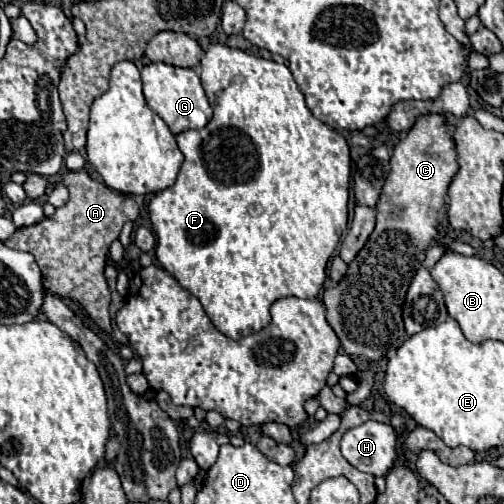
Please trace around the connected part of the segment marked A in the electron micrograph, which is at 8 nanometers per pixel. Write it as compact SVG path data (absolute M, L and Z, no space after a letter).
M85 170L65 172L65 184L69 188L69 202L65 206L57 208L53 216L43 218L33 226L15 230L3 244L11 250L31 252L43 272L45 288L59 298L77 302L101 330L109 332L109 286L103 270L107 264L109 246L119 238L123 224L127 220L137 220L137 204L133 198L93 180Z

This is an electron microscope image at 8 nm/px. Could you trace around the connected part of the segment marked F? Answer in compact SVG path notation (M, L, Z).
M211 44L201 58L201 82L207 92L209 104L213 108L213 118L203 130L185 130L177 134L177 146L185 154L185 162L181 164L181 170L177 174L177 180L173 186L159 192L151 204L151 224L157 236L157 260L163 268L171 270L171 274L177 278L177 282L187 288L191 294L195 294L205 312L209 314L211 322L229 338L237 340L237 334L249 334L265 328L269 324L269 306L285 296L297 296L297 298L317 298L325 276L327 276L327 262L331 254L335 252L341 239L343 230L347 230L347 200L349 200L349 188L351 180L351 157L347 140L333 130L331 126L317 120L309 108L305 106L305 98L299 92L291 70L285 64L277 64L273 60L265 60L259 56L251 56L243 50L229 48L227 44Z

